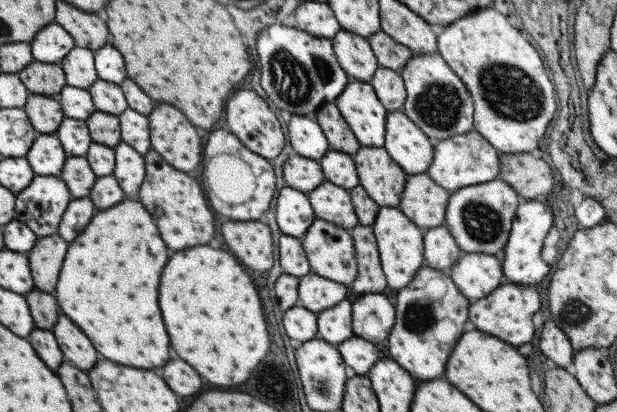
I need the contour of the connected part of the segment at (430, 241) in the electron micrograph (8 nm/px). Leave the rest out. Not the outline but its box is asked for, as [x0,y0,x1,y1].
[422,224,462,270]

